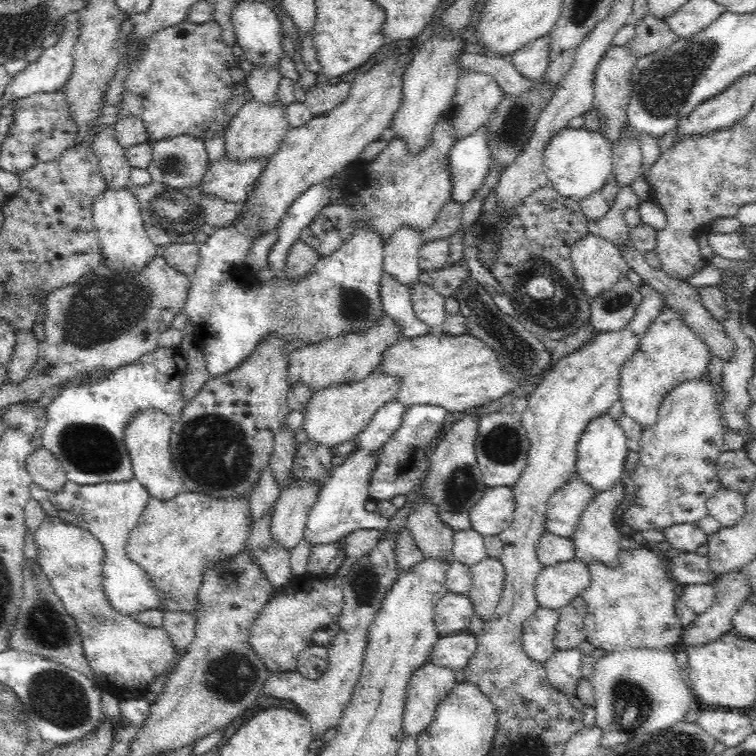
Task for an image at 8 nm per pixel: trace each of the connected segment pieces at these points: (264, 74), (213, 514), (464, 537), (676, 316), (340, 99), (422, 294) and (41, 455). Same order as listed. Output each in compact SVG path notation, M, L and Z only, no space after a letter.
M262 64L251 71L245 85L251 98L272 105L272 102L276 100L281 78L278 68L270 68L267 64Z
M186 490L172 500L151 498L138 524L129 532L127 557L146 569L167 594L159 610L195 614L201 573L208 565L244 549L251 528L249 499L244 495L218 497Z
M472 527L454 533L452 552L454 560L470 567L487 556L483 536Z
M665 306L642 336L636 353L622 364L620 372L619 400L623 414L640 426L653 425L664 397L684 382L702 378L708 374L711 361L708 344L696 337L694 330L683 321L678 309Z
M341 82L337 85L317 83L305 92L305 106L313 117L320 117L333 110L337 105L342 105L349 96L349 83Z
M420 282L409 287L409 291L413 312L426 327L433 331L435 327L444 324L447 313L444 297L441 294L438 294L431 286Z
M43 447L27 456L26 468L34 483L52 492L60 492L68 481L54 455Z

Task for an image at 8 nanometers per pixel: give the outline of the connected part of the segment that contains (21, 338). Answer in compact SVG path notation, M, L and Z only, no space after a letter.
M20 332L16 336L16 347L8 363L7 383L19 384L24 381L37 361L38 340L32 332Z

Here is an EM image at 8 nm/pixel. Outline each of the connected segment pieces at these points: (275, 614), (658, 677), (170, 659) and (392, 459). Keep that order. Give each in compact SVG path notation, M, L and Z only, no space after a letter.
M379 530L352 531L343 539L347 557L334 574L315 577L304 573L301 577L288 581L288 584L268 601L249 628L248 642L270 673L296 671L299 654L315 645L312 634L316 630L325 630L332 622L338 622L345 603L343 594L345 574L358 557L364 557L378 544L380 538Z
M638 647L606 653L595 663L588 681L595 700L595 725L603 729L603 748L616 748L628 744L632 738L670 728L684 720L695 706L692 689L684 682L671 648Z
M47 516L40 528L35 530L34 540L37 546L37 562L48 577L48 583L60 599L61 606L72 619L76 621L77 630L80 631L80 639L84 654L88 659L97 686L102 691L106 690L112 696L120 700L138 699L157 676L174 669L174 662L180 658L178 647L170 639L170 635L160 628L146 628L140 626L128 613L120 613L112 608L107 594L104 593L102 564L104 558L103 545L87 529L79 525L70 525L62 519Z
M416 404L409 406L403 416L399 430L392 435L388 444L384 446L382 456L378 458L378 464L372 470L370 484L368 487L370 500L391 500L397 494L405 496L419 484L428 470L429 458L426 449L431 446L432 440L437 439L438 430L444 424L448 411L442 406L430 406L429 404Z

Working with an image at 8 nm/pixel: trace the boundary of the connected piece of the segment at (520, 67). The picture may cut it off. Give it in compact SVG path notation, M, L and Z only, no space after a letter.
M549 34L532 40L512 53L508 59L524 78L539 81L550 67L551 37Z

